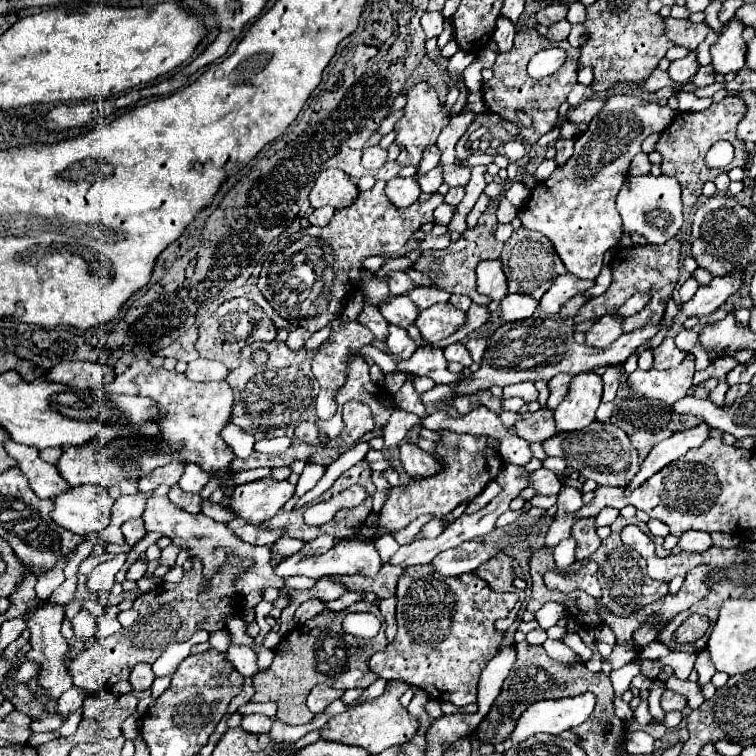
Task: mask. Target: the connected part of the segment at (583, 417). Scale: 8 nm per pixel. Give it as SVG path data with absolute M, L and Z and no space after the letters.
M595 371L575 375L565 399L555 409L557 431L579 431L591 425L601 403L601 387L603 379Z

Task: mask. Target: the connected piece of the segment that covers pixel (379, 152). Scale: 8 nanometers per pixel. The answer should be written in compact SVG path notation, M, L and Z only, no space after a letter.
M377 145L367 147L363 151L363 157L361 157L361 165L365 169L379 169L385 161L387 161L387 151L381 149L381 147L377 147Z

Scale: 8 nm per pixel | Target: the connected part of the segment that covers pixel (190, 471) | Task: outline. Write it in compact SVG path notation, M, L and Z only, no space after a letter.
M187 463L185 465L185 471L183 471L183 477L179 479L179 487L187 493L201 493L201 489L207 485L211 477L195 463Z

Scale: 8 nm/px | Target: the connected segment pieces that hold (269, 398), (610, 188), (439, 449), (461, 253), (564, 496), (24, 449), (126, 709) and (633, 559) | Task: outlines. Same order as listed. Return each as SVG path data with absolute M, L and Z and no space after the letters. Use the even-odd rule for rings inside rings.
M281 341L269 343L253 343L241 349L241 365L227 375L227 383L233 389L235 403L231 411L231 423L239 425L243 431L251 433L257 441L287 435L297 445L293 435L295 431L295 411L313 411L313 403L319 393L319 383L311 371L311 359L315 351L309 349L289 349ZM253 349L265 349L269 353L269 361L261 367L249 361Z
M611 95L599 115L591 119L587 131L575 139L573 157L557 167L547 181L535 185L517 217L523 227L551 239L569 273L575 273L579 279L595 279L599 275L605 253L623 235L623 223L615 211L615 195L627 179L629 163L641 151L643 139L663 131L675 115L671 107L637 95Z
M437 431L439 441L435 441L435 459L439 461L439 471L431 477L421 477L415 479L411 477L407 483L401 483L399 487L389 487L387 489L387 499L377 513L377 525L369 525L369 519L365 519L361 525L355 527L353 537L357 541L375 541L381 535L387 533L397 533L405 529L411 521L415 521L421 515L431 515L435 519L443 519L449 515L457 505L463 501L471 501L477 497L489 481L493 481L499 471L503 469L503 459L501 455L487 445L485 435L457 435L453 431ZM455 445L455 447L453 447Z
M501 185L501 193L497 197L493 197L493 199L489 199L487 211L479 217L479 221L477 221L477 225L473 229L465 229L465 233L461 233L459 239L453 241L447 249L421 251L421 257L413 263L413 269L425 273L433 281L433 285L437 289L443 289L443 291L449 291L449 293L461 293L461 295L471 297L471 301L477 303L477 305L487 305L489 299L485 295L479 295L477 289L475 289L475 267L481 261L499 259L499 255L503 251L503 243L493 237L493 231L497 227L495 211L497 211L501 199L503 199L503 185Z
M569 485L563 487L563 491L559 493L557 513L553 515L553 521L551 521L547 537L545 537L549 549L555 549L555 545L559 545L563 539L571 537L571 529L579 521L577 511L581 507L583 507L581 493L575 487L569 487Z
M9 439L9 441L5 441L5 451L19 463L19 469L29 479L29 485L37 497L53 499L55 495L59 495L61 491L65 491L69 487L67 481L59 475L55 465L39 459L35 447L19 445Z
M97 693L89 695L83 703L83 715L97 721L99 739L121 737L121 723L137 709L137 699L133 695L113 695Z
M619 515L615 519L615 523L611 525L611 535L607 539L603 539L601 547L589 557L589 561L595 561L599 565L597 573L599 573L599 583L603 589L603 603L607 603L607 607L611 607L611 611L615 611L617 615L631 615L635 609L667 595L667 585L653 581L647 575L645 559L635 549L627 547L621 541L621 529L627 525L639 525L639 521L635 517L625 519L623 515Z

